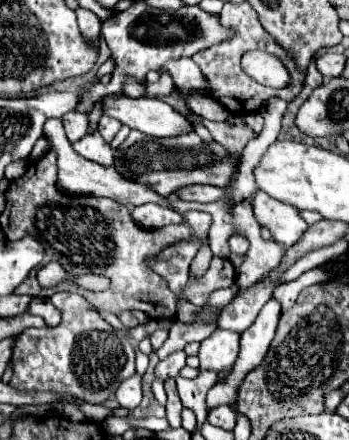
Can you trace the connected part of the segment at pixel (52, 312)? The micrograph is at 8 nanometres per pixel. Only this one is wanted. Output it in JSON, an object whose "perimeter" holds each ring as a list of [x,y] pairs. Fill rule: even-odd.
{"perimeter":[[[32,299],[32,303],[28,305],[26,313],[40,315],[40,317],[46,319],[46,323],[50,323],[52,327],[58,325],[58,321],[60,321],[60,315],[58,315],[56,307],[50,303],[50,299]]]}

